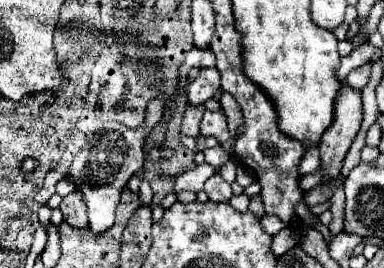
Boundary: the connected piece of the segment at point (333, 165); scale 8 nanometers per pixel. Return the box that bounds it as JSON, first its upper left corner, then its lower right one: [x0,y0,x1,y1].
[320,85,362,185]

